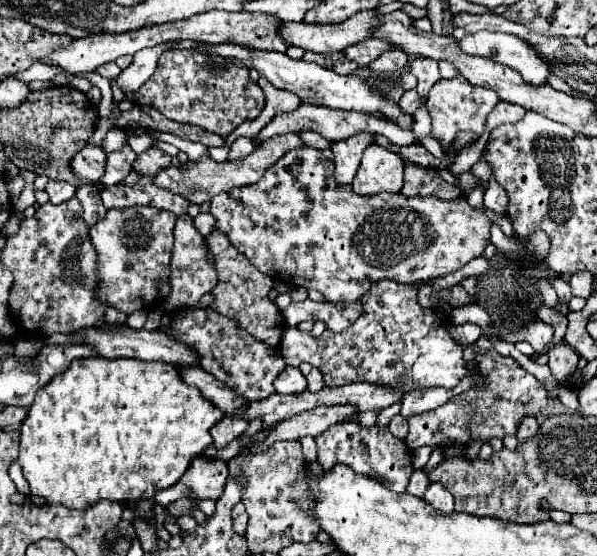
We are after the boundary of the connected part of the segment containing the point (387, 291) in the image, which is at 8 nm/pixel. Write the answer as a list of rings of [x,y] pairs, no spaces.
[[[378,280],[372,284],[372,288],[364,294],[364,310],[360,318],[342,334],[322,334],[322,336],[312,336],[312,332],[302,332],[296,326],[288,326],[284,330],[284,336],[280,340],[280,352],[284,356],[284,362],[288,366],[300,366],[304,362],[316,366],[322,376],[326,386],[336,388],[352,382],[368,382],[376,386],[386,386],[398,392],[412,392],[420,388],[454,388],[458,380],[464,378],[464,348],[450,336],[450,324],[440,318],[434,310],[424,310],[418,304],[416,296],[418,288],[416,284],[398,284],[394,280]]]

